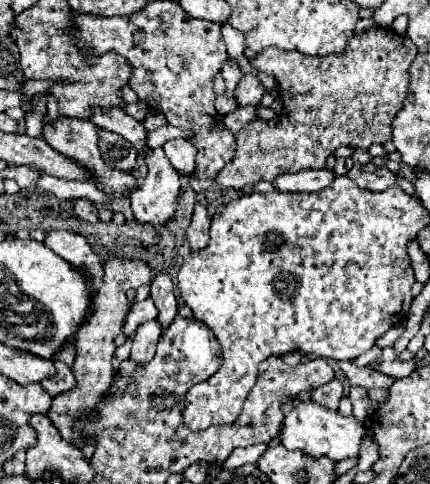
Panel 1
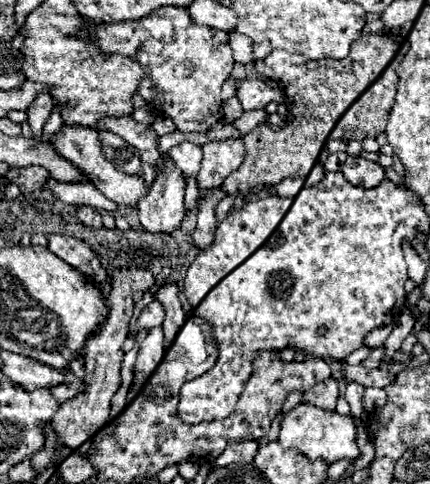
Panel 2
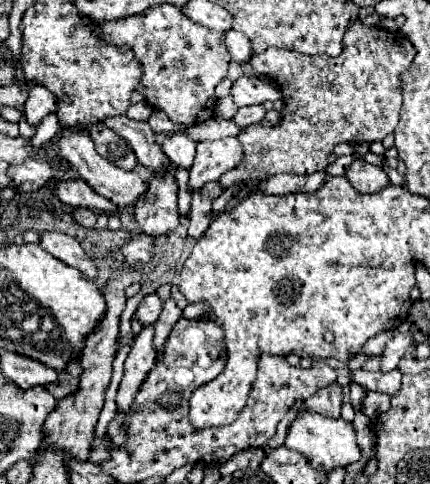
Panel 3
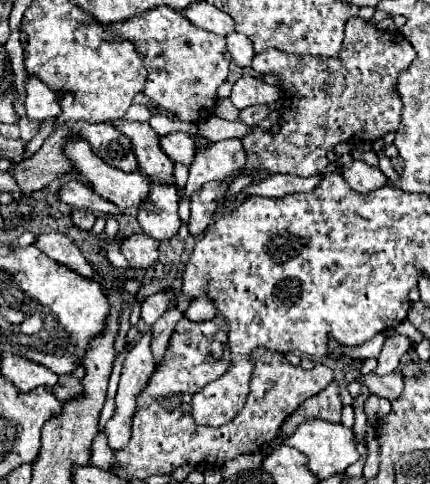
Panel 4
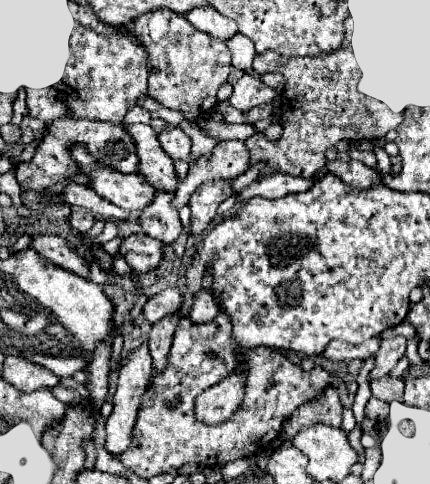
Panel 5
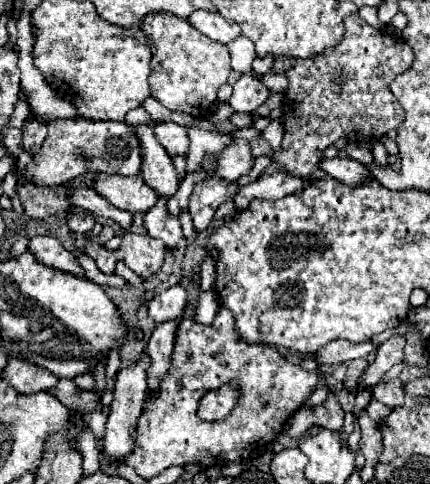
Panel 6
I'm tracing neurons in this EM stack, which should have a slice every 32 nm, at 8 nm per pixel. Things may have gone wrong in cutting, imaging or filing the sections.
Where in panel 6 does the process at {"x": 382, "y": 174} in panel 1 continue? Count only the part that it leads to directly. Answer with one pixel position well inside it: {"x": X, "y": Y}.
{"x": 350, "y": 172}

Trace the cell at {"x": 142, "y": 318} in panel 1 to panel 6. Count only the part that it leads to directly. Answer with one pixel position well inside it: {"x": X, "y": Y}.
{"x": 169, "y": 305}

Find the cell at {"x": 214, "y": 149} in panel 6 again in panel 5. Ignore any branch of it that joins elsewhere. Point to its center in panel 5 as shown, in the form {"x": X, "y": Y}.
{"x": 202, "y": 144}

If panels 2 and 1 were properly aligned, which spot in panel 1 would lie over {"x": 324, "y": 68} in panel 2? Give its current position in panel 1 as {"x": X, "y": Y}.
{"x": 318, "y": 64}

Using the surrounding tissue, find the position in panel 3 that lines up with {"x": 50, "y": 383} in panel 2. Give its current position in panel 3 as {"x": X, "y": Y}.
{"x": 44, "y": 379}

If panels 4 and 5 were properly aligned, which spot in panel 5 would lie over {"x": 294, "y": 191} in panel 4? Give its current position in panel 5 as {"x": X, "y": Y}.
{"x": 294, "y": 191}

